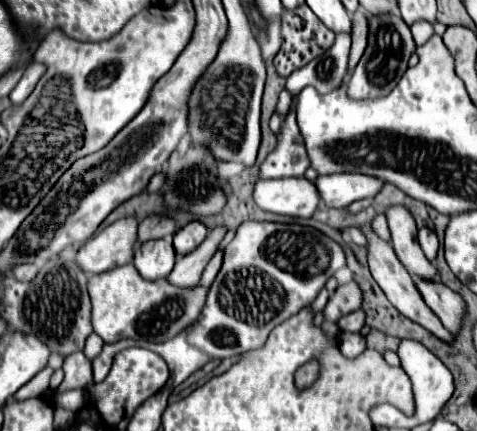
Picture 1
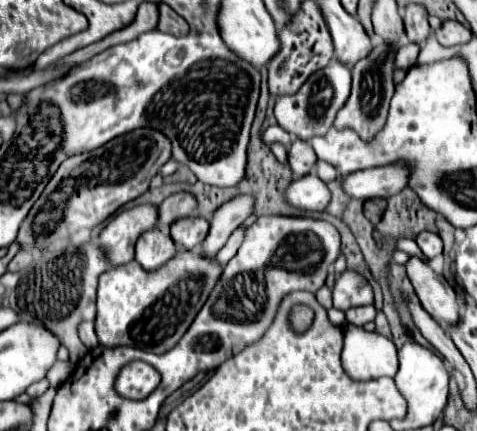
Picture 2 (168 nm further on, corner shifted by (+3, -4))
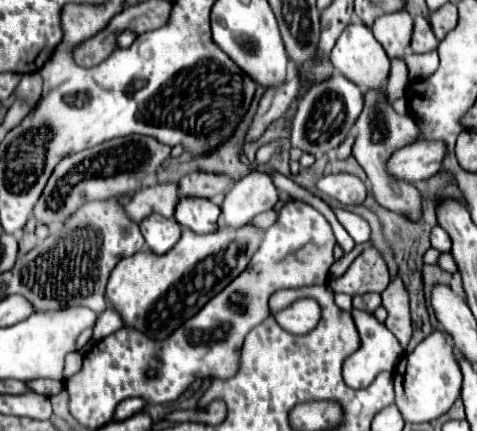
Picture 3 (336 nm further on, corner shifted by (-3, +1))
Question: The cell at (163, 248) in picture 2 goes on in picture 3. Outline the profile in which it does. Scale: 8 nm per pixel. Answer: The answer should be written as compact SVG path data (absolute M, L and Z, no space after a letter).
M152 213L148 217L144 217L140 221L140 231L146 239L146 245L150 251L162 255L162 253L168 253L180 239L180 225L178 221L172 217L172 219L166 219L158 213Z

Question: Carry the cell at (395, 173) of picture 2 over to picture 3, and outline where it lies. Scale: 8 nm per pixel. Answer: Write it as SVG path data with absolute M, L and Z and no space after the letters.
M416 141L404 149L398 149L388 161L388 173L410 183L430 179L442 169L442 161L448 155L444 141Z

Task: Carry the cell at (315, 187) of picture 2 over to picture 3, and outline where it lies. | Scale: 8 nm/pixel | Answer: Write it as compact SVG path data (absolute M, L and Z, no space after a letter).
M352 173L324 175L316 183L316 189L332 199L338 199L342 205L362 205L368 195L368 189L362 183L362 179Z

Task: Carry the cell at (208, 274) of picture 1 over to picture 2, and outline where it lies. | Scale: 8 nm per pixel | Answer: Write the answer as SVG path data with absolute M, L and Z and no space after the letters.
M238 228L238 230L228 238L226 246L216 254L216 258L214 258L214 260L216 260L220 266L226 266L226 264L228 264L228 260L238 252L240 242L242 242L242 234L244 234L244 228Z

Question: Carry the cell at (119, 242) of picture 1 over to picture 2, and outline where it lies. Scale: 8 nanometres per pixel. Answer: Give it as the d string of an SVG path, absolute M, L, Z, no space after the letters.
M142 204L116 214L98 236L98 246L110 266L122 266L134 260L138 236L156 226L156 206Z

